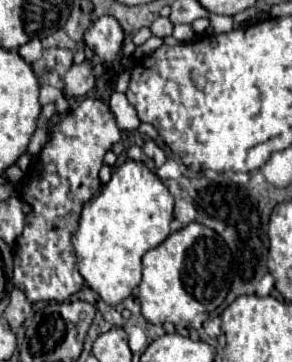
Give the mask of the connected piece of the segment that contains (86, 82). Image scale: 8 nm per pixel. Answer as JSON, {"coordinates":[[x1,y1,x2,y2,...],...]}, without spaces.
{"coordinates":[[85,60,83,64,73,64,65,74,65,96,67,98,83,98,95,86,95,76,91,74,91,64]]}

